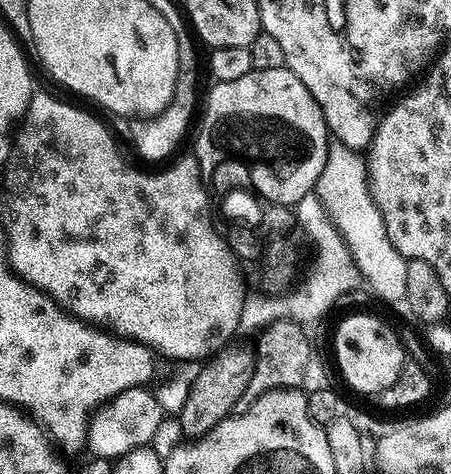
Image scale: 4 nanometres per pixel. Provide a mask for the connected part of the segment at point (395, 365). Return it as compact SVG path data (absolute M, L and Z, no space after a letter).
M357 312L337 324L333 332L333 352L337 355L337 368L341 376L357 392L370 398L392 386L399 378L407 359L405 348L397 332L385 320Z

